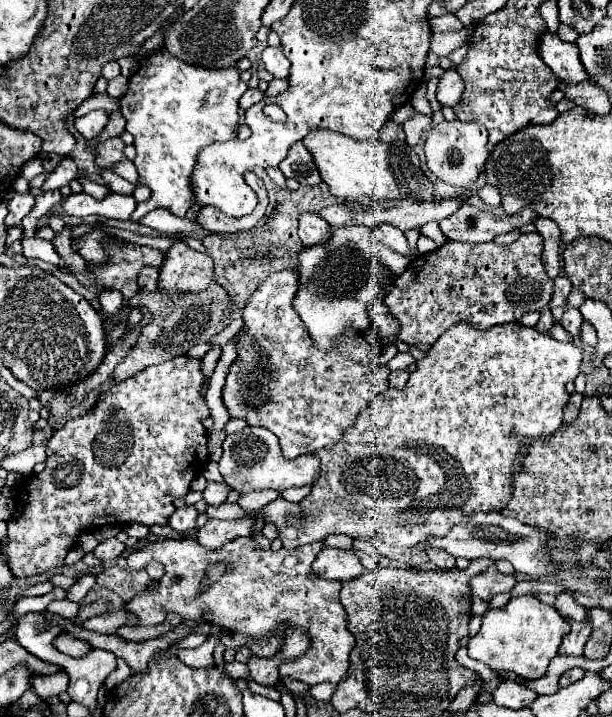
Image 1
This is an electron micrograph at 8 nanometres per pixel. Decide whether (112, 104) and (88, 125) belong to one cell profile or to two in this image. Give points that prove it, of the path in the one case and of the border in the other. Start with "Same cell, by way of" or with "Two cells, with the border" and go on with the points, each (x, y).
Two cells, with the border (75, 118), (83, 117), (84, 115), (90, 113), (90, 111), (95, 111), (98, 109), (103, 109), (104, 111), (107, 111), (109, 114)

